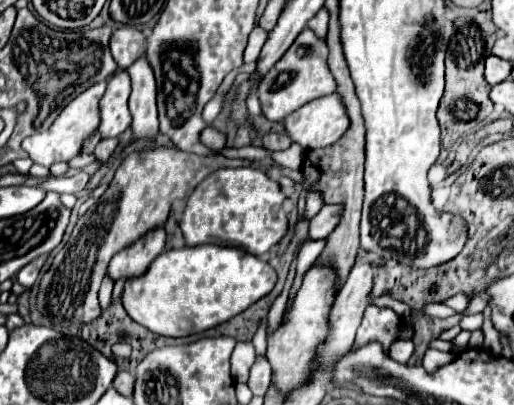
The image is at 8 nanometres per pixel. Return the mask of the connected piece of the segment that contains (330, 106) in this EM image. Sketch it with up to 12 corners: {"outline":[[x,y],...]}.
{"outline":[[339,92],[285,118],[305,150],[339,142],[351,122]]}

